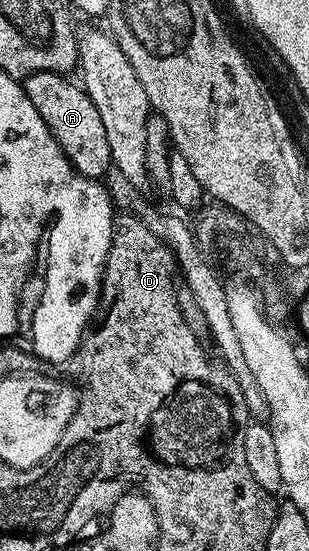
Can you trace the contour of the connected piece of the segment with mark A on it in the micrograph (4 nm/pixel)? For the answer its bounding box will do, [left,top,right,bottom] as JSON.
[22,71,112,180]

